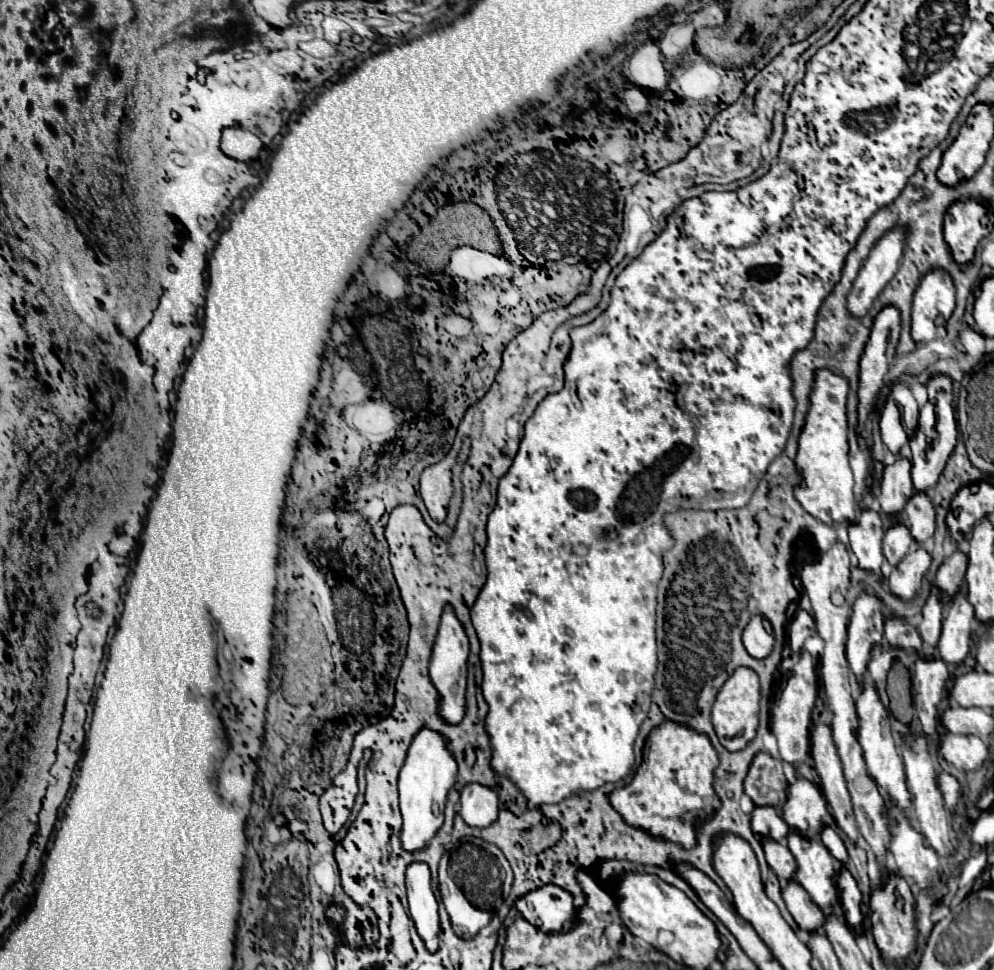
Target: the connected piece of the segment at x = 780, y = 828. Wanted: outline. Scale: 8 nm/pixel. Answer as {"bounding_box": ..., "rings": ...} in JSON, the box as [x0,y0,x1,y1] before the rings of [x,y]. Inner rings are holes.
{"bounding_box":[751,807,789,841],"rings":[[[755,807],[751,825],[753,825],[753,833],[757,833],[763,839],[783,841],[789,835],[787,823],[783,823],[783,819],[773,807]]]}

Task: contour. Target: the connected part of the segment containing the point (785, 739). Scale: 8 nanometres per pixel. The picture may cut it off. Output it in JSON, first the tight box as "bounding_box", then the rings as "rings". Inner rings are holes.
{"bounding_box":[771,653,817,771],"rings":[[[803,653],[799,663],[791,671],[791,677],[789,677],[789,681],[781,693],[781,699],[771,709],[771,721],[773,721],[771,731],[777,737],[781,759],[785,763],[793,765],[795,771],[809,757],[809,741],[811,741],[809,729],[811,729],[811,713],[813,713],[815,701],[817,701],[817,671],[815,671],[815,663],[813,663],[811,655]]]}

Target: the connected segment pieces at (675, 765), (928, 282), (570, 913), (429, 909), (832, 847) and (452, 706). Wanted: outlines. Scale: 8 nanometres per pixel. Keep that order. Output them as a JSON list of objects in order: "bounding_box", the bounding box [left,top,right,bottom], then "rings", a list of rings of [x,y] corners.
[{"bounding_box":[611,721,721,849],"rings":[[[667,721],[651,731],[643,755],[643,763],[637,769],[631,785],[611,793],[613,809],[627,825],[645,829],[653,837],[679,843],[683,849],[693,849],[697,845],[697,825],[689,823],[697,823],[697,815],[705,817],[709,811],[715,811],[713,805],[721,805],[713,789],[713,773],[719,765],[717,751],[705,735]]]},{"bounding_box":[911,271,955,343],"rings":[[[931,271],[921,279],[913,299],[911,337],[915,343],[927,343],[945,337],[945,325],[955,311],[955,287],[943,271]]]},{"bounding_box":[515,885,577,933],"rings":[[[547,885],[539,891],[523,895],[523,899],[517,899],[515,907],[531,925],[543,933],[559,933],[561,929],[577,923],[573,895],[555,885]]]},{"bounding_box":[407,863,439,953],"rings":[[[411,863],[407,869],[407,897],[409,911],[419,937],[429,953],[439,949],[439,913],[437,899],[429,885],[429,867],[425,863]]]},{"bounding_box":[821,827,849,867],"rings":[[[825,827],[825,831],[823,831],[821,839],[823,839],[825,847],[829,849],[829,853],[831,853],[831,855],[841,863],[841,865],[845,865],[845,867],[847,867],[849,857],[847,857],[847,849],[845,849],[845,845],[843,845],[841,837],[839,837],[831,827]]]},{"bounding_box":[429,605,469,725],"rings":[[[451,605],[445,607],[439,633],[433,645],[433,657],[429,663],[429,679],[439,693],[439,715],[443,721],[451,725],[459,725],[465,717],[465,685],[467,685],[467,657],[469,657],[469,641],[463,631],[463,625],[455,617]]]}]

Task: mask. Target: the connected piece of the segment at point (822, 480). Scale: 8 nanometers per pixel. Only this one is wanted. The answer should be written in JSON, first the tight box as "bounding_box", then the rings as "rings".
{"bounding_box":[795,369,857,527],"rings":[[[827,369],[815,371],[811,409],[801,431],[801,443],[797,453],[797,467],[803,473],[803,483],[795,487],[795,497],[809,515],[831,527],[837,527],[839,523],[851,525],[857,521],[853,501],[853,473],[849,467],[847,447],[847,391],[849,383],[841,375],[833,375]]]}

